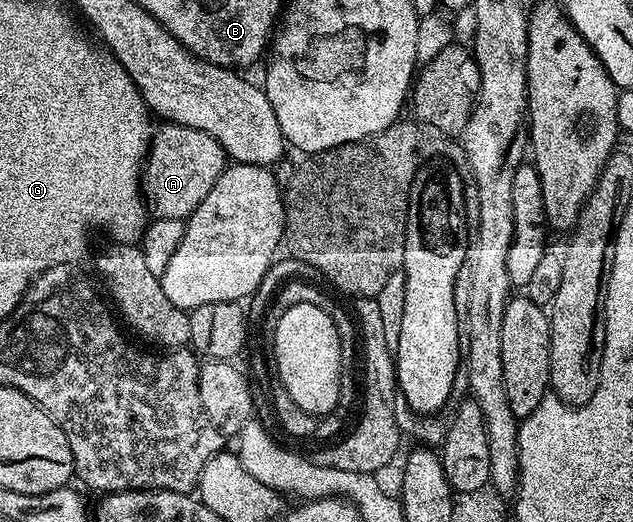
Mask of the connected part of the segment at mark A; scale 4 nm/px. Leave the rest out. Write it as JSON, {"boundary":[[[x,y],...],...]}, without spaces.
{"boundary":[[[164,121],[162,125],[151,135],[151,147],[147,150],[147,161],[141,171],[141,193],[154,217],[186,220],[197,204],[209,196],[209,188],[217,184],[217,176],[227,169],[229,159],[221,144],[217,144],[209,132],[176,122]]]}

